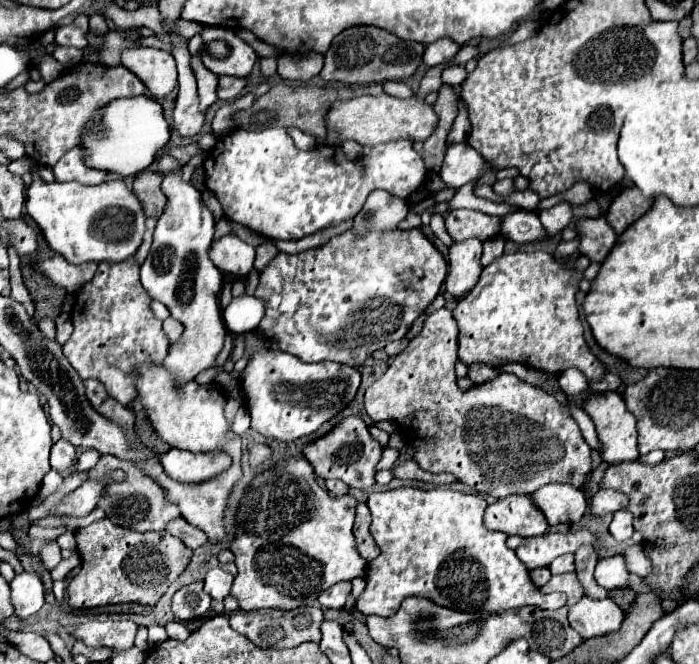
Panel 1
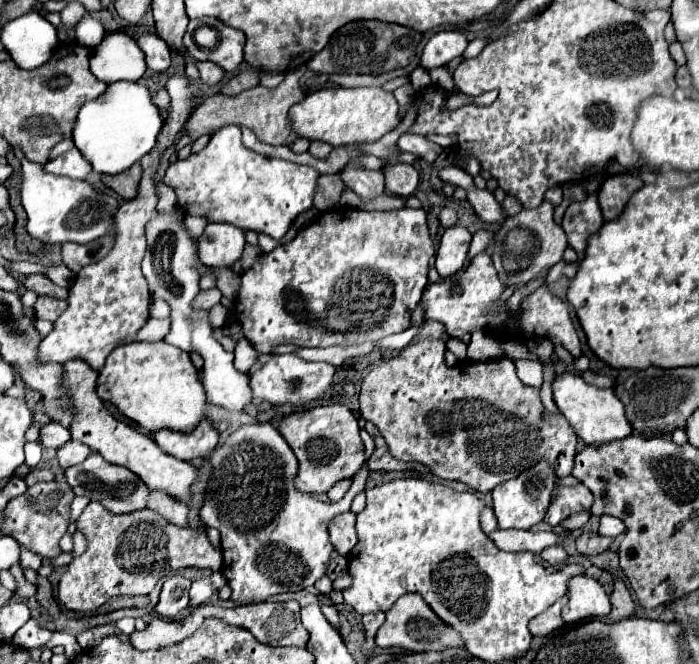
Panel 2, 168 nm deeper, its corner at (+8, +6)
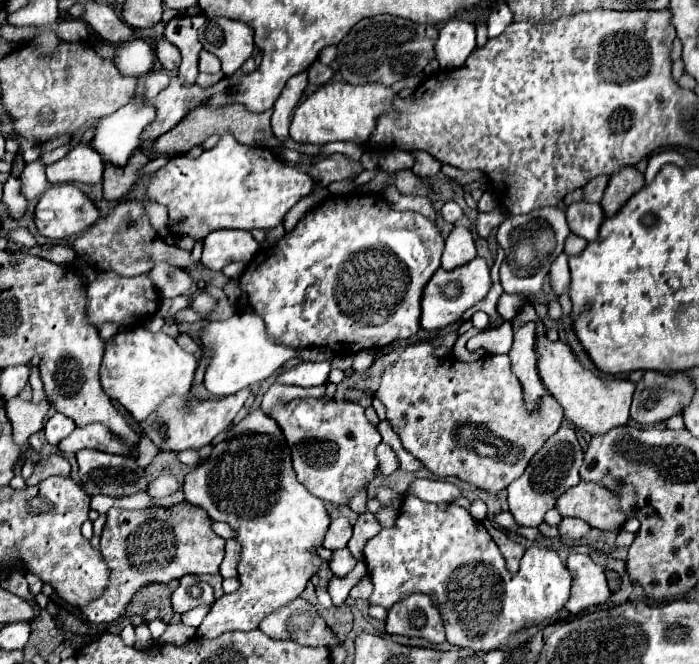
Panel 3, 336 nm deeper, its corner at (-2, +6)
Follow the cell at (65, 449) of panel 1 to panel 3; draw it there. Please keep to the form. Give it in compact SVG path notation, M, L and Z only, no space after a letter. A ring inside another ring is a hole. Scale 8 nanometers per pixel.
M56 412L56 414L44 424L44 434L46 434L46 440L48 440L50 444L58 444L58 442L60 442L62 438L66 438L74 428L76 428L76 424L74 424L68 416Z

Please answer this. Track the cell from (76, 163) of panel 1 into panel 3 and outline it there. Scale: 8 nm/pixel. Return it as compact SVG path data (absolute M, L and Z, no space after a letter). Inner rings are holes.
M78 144L72 148L62 160L46 168L46 178L52 184L62 182L84 182L84 184L98 184L102 182L104 162L92 146Z

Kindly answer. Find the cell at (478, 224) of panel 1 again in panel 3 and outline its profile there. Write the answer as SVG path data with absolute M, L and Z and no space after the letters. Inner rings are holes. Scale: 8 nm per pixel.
M446 202L444 206L442 206L442 216L444 216L444 220L446 222L458 222L462 216L464 216L464 212L462 212L462 208L456 204L456 202Z

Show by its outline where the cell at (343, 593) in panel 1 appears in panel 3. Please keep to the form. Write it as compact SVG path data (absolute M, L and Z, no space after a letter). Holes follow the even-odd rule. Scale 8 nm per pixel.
M348 548L334 550L334 552L332 552L330 568L332 568L334 576L346 576L354 566L356 566L356 558L352 556L352 552L350 552Z

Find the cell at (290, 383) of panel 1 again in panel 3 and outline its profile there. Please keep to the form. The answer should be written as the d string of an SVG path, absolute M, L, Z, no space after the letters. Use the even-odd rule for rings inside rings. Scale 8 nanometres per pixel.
M302 362L300 366L286 370L280 376L280 380L284 384L312 388L312 386L326 384L328 382L328 374L330 374L330 362Z

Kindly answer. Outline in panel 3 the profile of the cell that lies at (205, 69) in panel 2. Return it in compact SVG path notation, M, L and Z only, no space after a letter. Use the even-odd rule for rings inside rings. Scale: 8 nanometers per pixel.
M202 50L200 52L200 58L198 58L198 68L200 68L200 72L216 74L216 72L220 72L220 60L214 54Z

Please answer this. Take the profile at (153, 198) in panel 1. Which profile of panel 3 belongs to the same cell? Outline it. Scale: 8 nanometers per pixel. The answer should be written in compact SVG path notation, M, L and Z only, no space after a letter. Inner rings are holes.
M138 150L130 156L126 166L114 166L114 164L104 164L104 198L106 200L122 200L128 190L134 186L138 180L138 170L148 162L150 158Z

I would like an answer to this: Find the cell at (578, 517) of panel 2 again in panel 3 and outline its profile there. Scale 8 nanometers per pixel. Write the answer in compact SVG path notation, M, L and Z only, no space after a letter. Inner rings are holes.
M562 518L560 526L558 526L558 534L562 538L570 538L570 540L582 538L588 530L590 530L590 526L584 524L584 520L576 520L576 518Z

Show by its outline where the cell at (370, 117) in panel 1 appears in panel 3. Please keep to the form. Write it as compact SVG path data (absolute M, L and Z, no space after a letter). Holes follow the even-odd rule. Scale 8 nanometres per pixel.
M328 82L296 108L290 124L290 138L296 142L310 142L310 144L328 144L342 140L366 144L370 134L374 132L378 116L388 114L392 98L394 90L382 84L354 86L348 82Z

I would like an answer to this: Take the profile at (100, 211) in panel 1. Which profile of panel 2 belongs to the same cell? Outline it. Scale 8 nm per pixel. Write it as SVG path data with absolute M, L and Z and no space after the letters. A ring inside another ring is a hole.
M20 159L22 184L21 204L28 214L28 234L42 244L88 244L104 234L108 234L114 224L116 210L120 208L118 200L110 194L94 188L86 180L72 180L66 176L54 176L44 170L42 164Z

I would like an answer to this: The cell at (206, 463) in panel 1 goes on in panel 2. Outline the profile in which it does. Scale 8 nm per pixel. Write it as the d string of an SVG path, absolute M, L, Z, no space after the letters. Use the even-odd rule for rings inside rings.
M206 418L192 434L180 434L180 432L164 432L158 430L154 436L156 444L170 456L178 460L194 460L202 456L210 456L214 448L218 446L218 434L212 428L212 420Z

